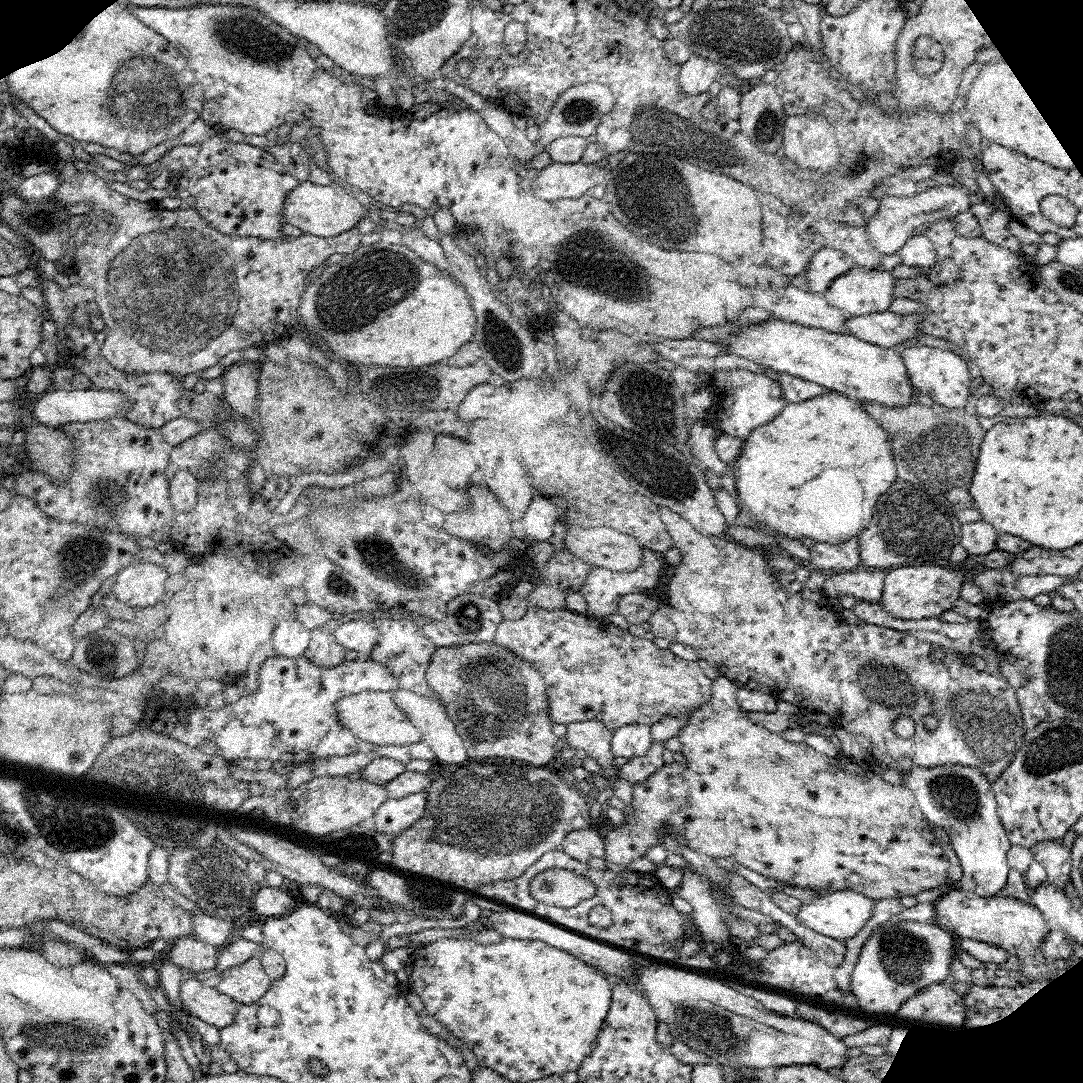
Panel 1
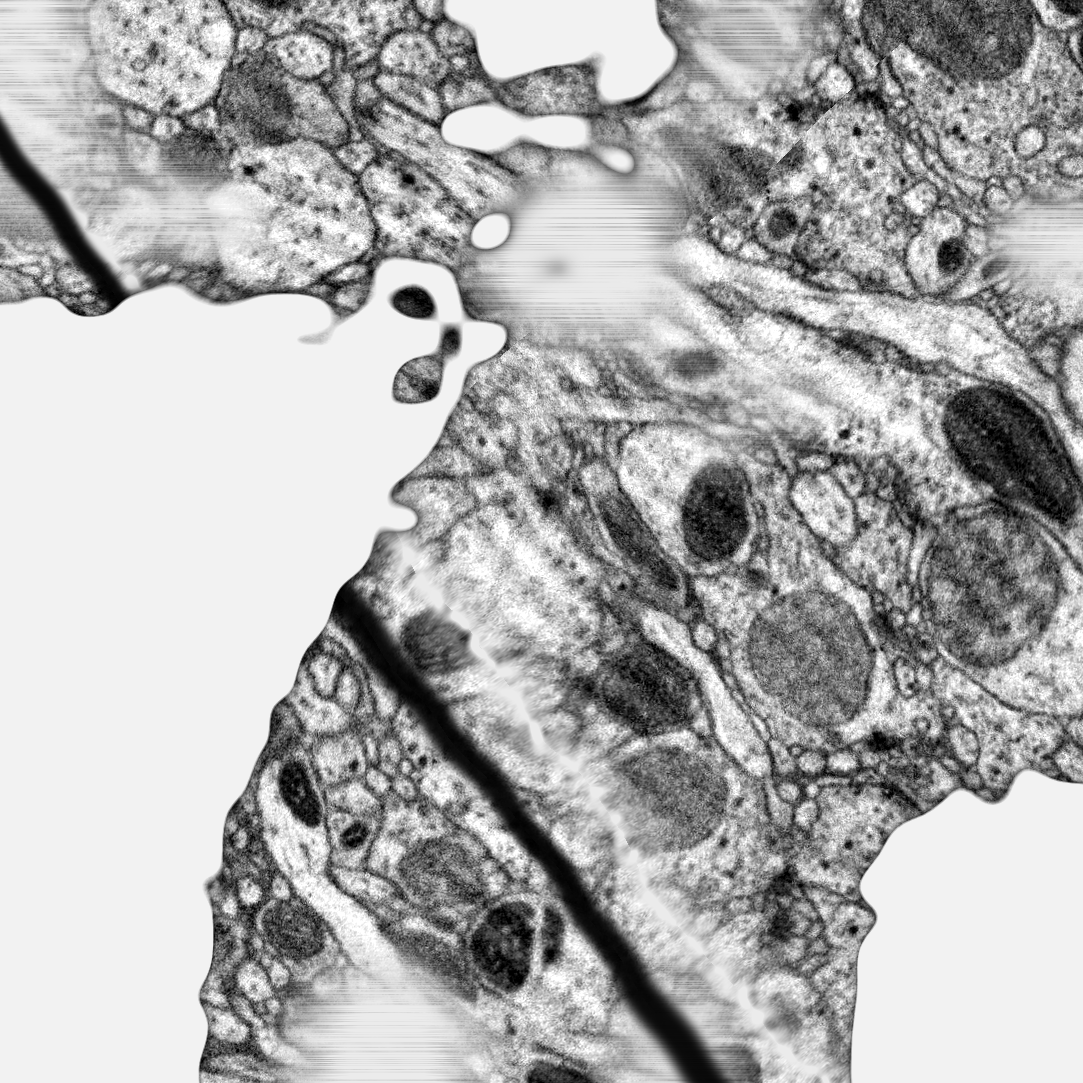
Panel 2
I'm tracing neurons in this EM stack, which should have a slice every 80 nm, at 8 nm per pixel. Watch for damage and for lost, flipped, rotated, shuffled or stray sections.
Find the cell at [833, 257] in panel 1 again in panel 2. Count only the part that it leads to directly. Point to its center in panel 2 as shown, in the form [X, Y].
[466, 95]

